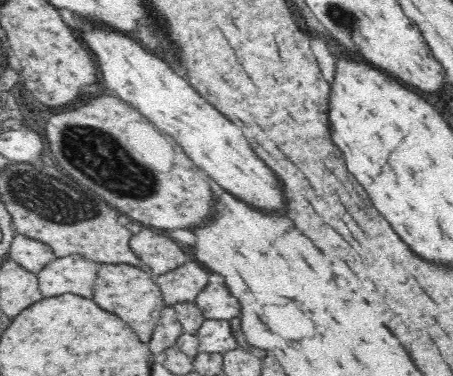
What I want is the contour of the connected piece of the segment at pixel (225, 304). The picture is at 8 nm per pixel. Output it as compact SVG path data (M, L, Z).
M220 279L210 280L195 302L205 319L230 321L240 314L240 304L224 285L220 285Z

